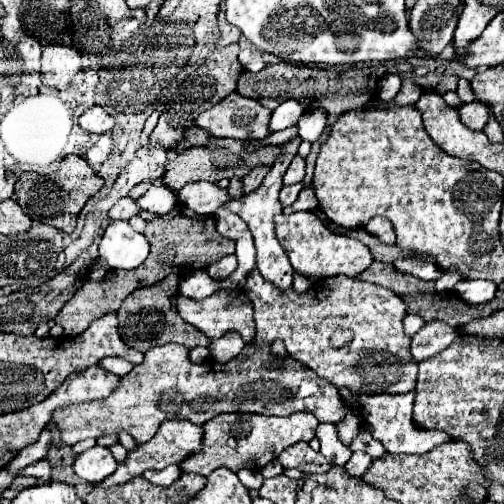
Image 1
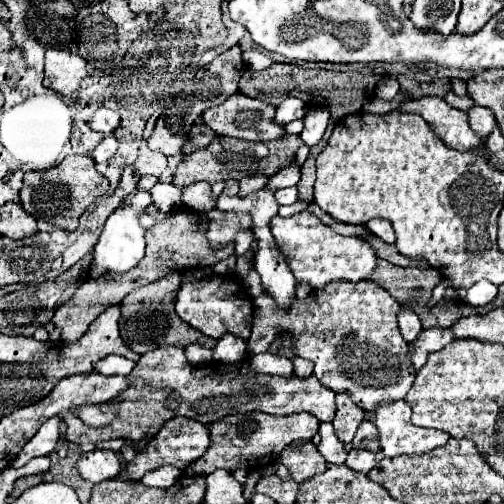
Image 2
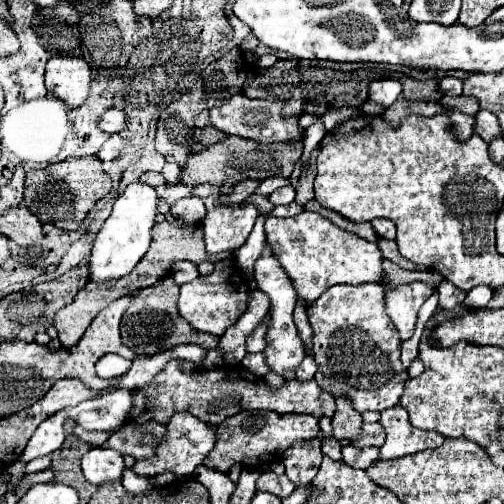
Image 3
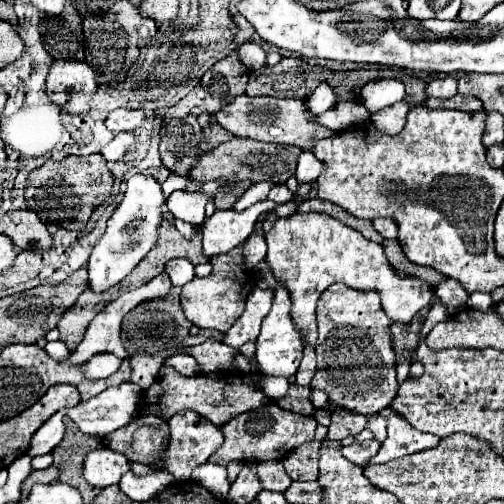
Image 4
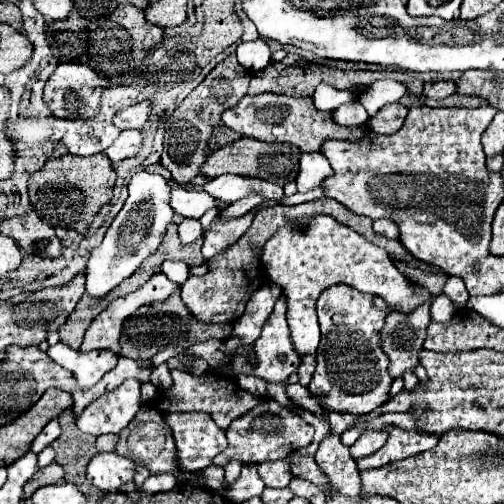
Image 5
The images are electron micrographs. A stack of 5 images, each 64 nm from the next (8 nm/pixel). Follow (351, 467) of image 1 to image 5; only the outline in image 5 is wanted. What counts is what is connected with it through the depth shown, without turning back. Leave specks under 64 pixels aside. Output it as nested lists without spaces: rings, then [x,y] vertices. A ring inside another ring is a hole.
[[[388,428],[382,430],[382,432],[364,430],[362,436],[350,446],[350,456],[352,456],[354,460],[364,458],[364,456],[370,456],[370,454],[374,454],[374,452],[384,444],[386,438],[388,438]]]

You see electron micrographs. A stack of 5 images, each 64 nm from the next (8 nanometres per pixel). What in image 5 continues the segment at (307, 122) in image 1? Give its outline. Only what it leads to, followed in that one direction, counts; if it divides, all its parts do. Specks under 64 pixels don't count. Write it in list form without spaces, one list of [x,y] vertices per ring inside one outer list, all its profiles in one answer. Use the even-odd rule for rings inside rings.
[[[316,152],[316,154],[302,154],[300,156],[300,172],[298,172],[298,192],[308,192],[322,184],[324,178],[332,174],[332,168],[328,160]]]

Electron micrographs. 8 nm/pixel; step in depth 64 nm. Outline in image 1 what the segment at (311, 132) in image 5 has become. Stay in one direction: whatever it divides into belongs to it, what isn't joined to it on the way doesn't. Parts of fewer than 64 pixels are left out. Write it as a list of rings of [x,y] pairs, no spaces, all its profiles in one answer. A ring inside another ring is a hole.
[[[238,92],[228,94],[194,120],[194,124],[204,128],[210,136],[236,140],[268,136],[268,122],[270,110],[260,106],[252,98],[240,96]]]

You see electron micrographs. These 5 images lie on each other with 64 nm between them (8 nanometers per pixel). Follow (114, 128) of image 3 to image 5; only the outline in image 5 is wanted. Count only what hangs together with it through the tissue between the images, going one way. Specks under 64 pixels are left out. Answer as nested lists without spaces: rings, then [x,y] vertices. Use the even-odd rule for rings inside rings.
[[[140,102],[136,106],[120,110],[112,118],[112,124],[120,130],[140,130],[140,126],[146,124],[148,116],[150,116],[150,102]]]

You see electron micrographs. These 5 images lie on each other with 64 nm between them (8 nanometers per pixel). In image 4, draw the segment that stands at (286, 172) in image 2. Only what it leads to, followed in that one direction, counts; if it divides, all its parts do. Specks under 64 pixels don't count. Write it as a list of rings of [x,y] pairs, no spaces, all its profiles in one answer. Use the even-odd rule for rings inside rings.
[[[260,182],[260,184],[250,186],[250,188],[242,194],[242,198],[234,204],[234,210],[242,212],[242,210],[250,208],[250,206],[252,206],[254,202],[258,202],[258,200],[266,200],[266,196],[268,196],[268,192],[270,192],[272,186],[276,186],[276,184],[274,184],[274,182]]]

